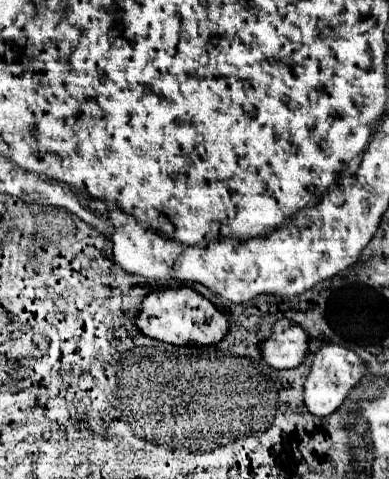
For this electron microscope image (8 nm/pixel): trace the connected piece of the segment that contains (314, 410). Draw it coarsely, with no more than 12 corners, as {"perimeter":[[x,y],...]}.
{"perimeter":[[322,343],[304,383],[316,417],[334,413],[362,379],[364,361]]}

